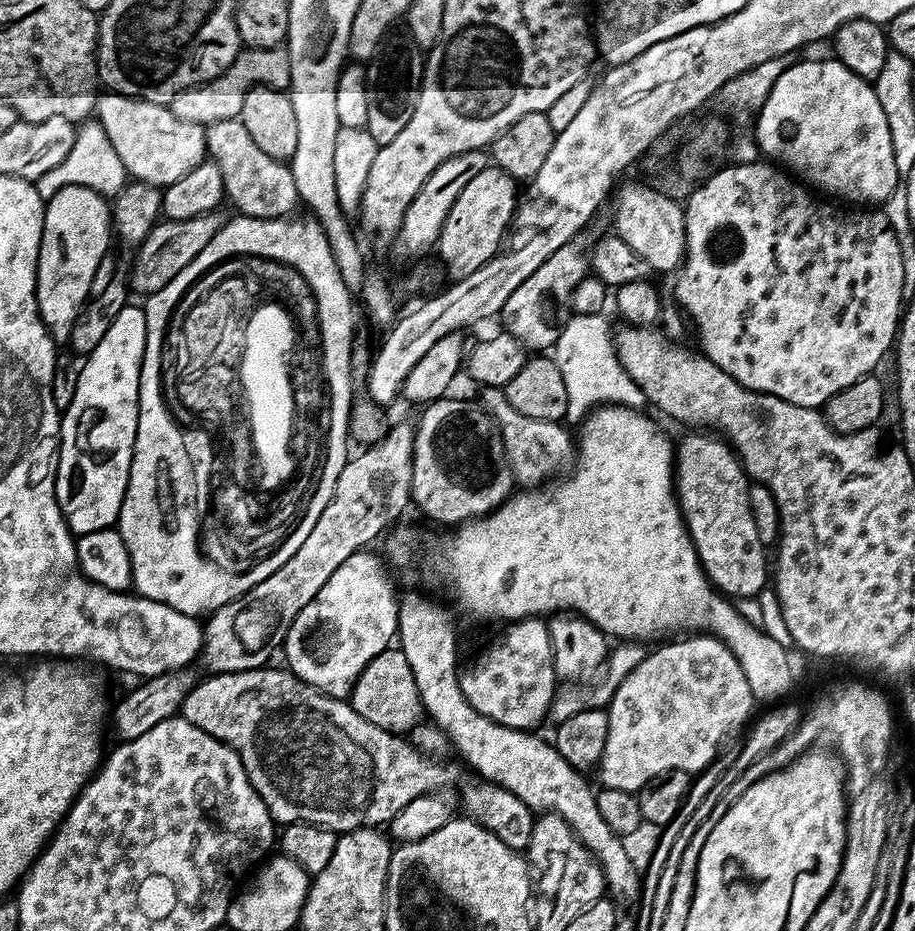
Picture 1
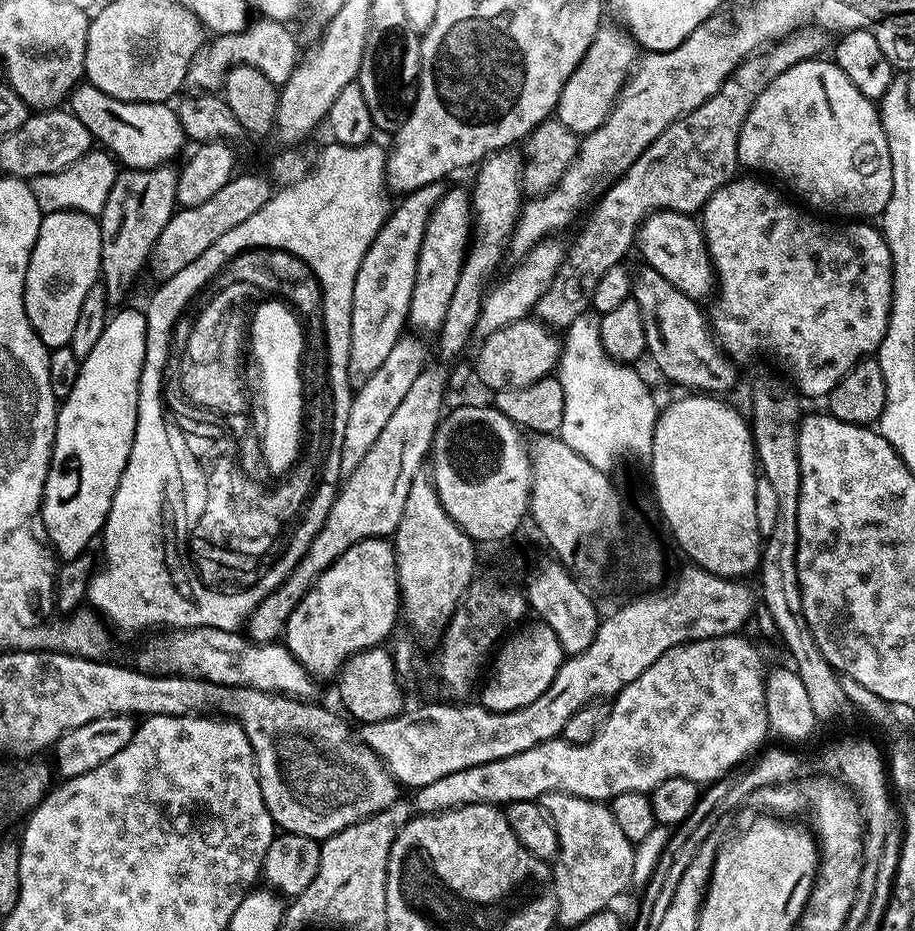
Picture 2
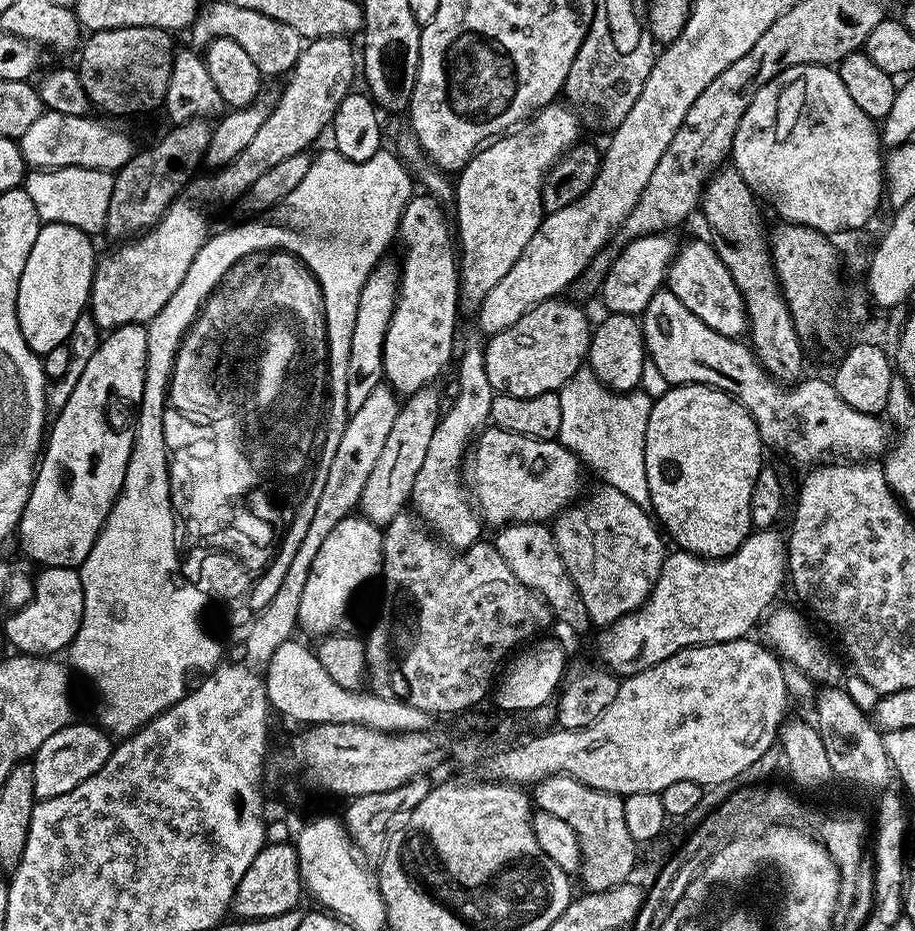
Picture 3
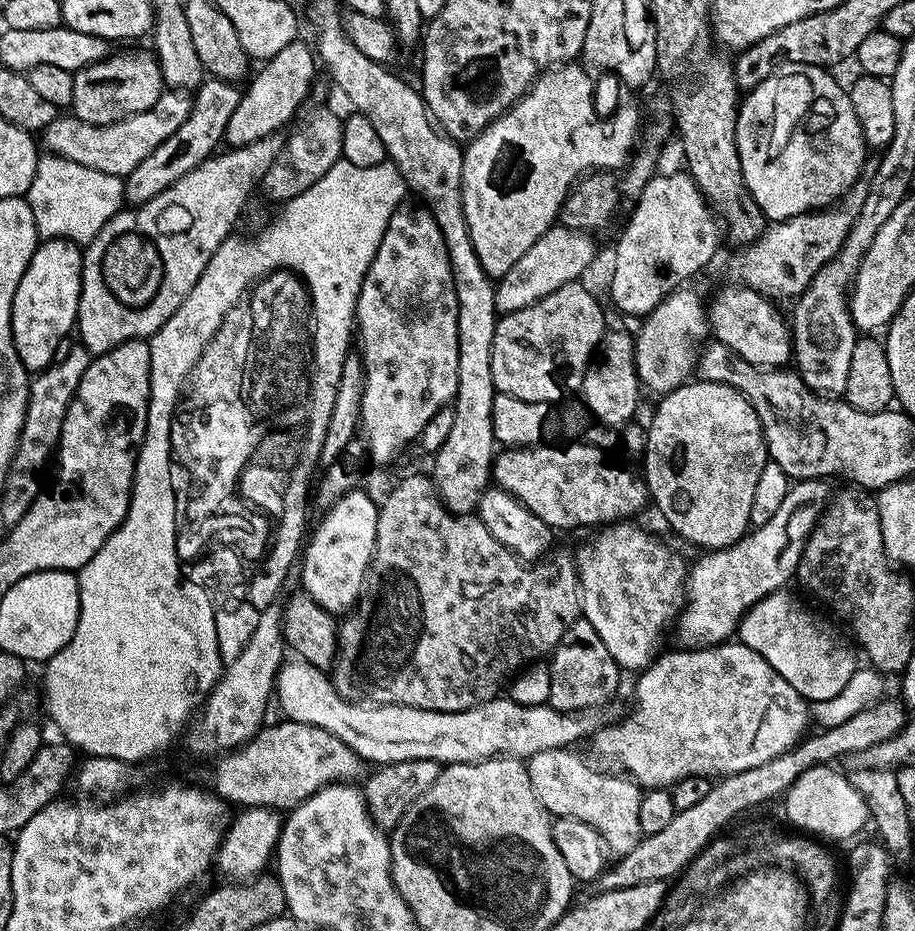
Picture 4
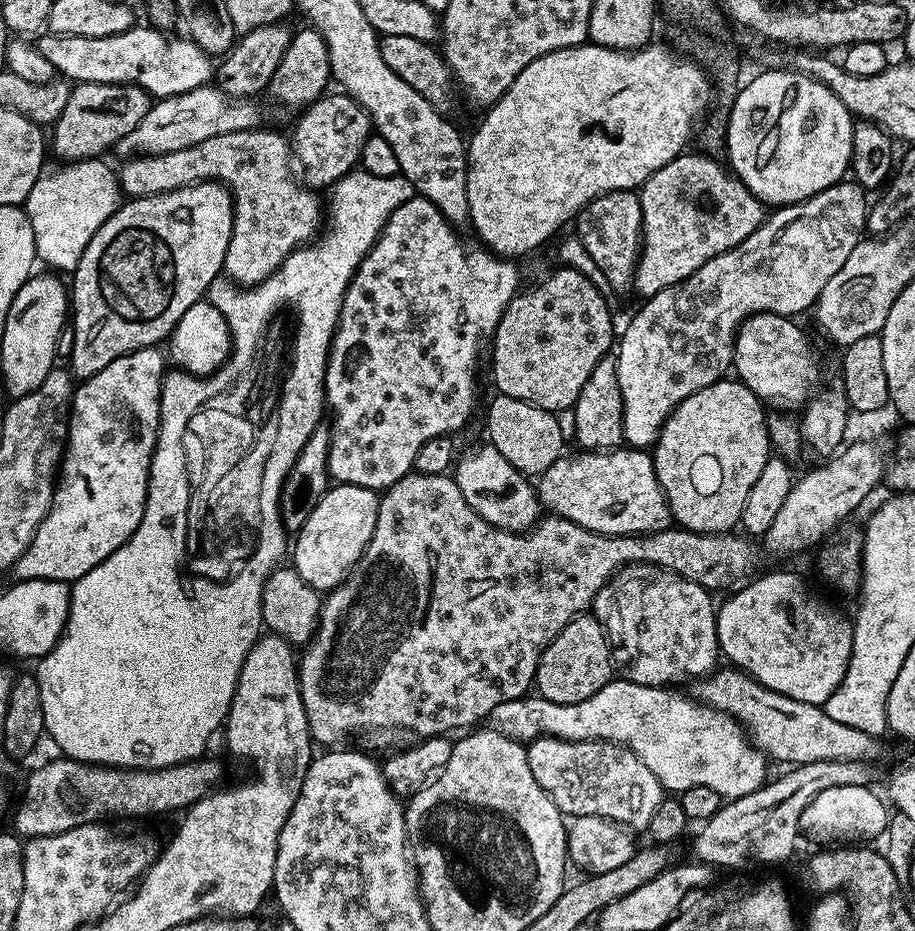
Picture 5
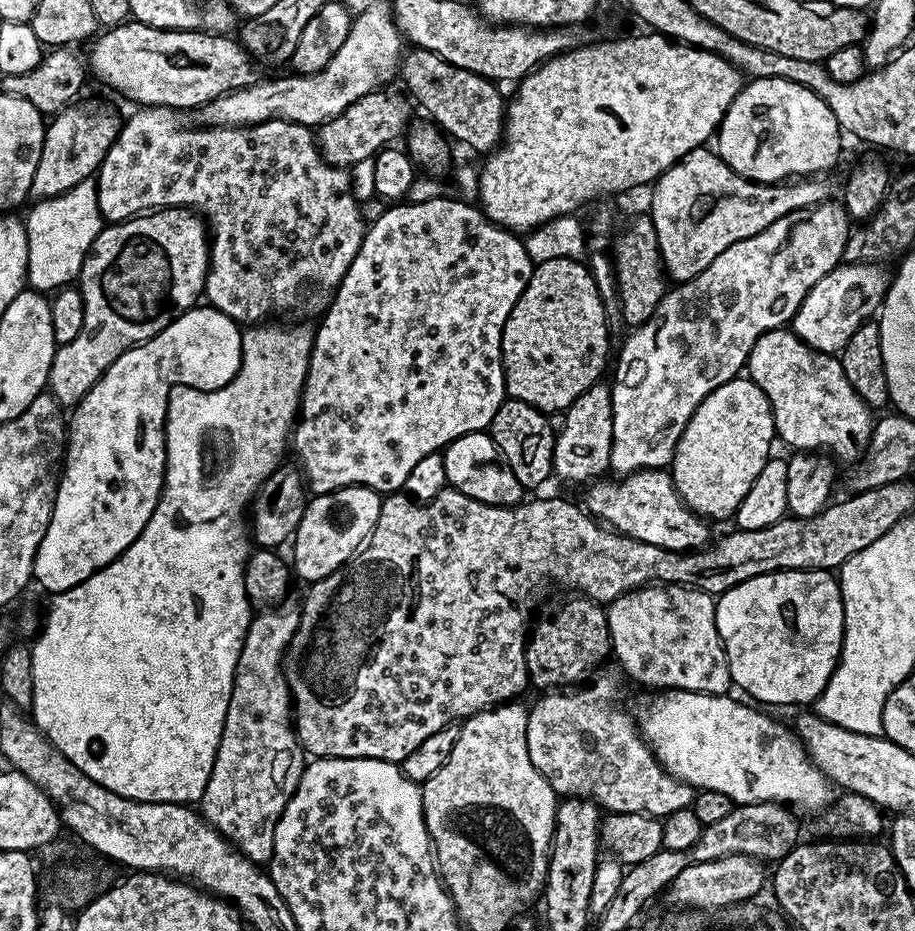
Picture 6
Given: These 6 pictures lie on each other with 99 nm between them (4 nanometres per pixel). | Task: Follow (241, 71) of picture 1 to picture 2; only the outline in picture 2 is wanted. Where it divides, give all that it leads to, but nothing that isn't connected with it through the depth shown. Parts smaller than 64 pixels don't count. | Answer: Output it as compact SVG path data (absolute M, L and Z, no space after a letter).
M260 18L257 21L257 24L256 21L249 23L241 32L217 35L213 39L216 40L213 44L211 41L201 48L200 53L193 58L192 64L188 67L186 84L193 93L216 92L223 89L226 74L235 64L245 64L254 66L254 70L262 70L262 74L266 74L266 78L270 78L270 82L277 86L283 86L288 81L298 63L296 40L292 37L291 27L276 20Z

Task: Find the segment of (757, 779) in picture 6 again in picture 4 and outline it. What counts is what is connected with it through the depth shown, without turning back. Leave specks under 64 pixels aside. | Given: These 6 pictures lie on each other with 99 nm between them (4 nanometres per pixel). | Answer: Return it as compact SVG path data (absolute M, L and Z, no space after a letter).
M299 658L289 659L281 664L280 672L276 676L274 696L277 701L280 699L280 708L287 719L325 728L330 734L342 738L342 742L346 742L346 746L350 746L350 750L354 750L360 756L361 761L368 763L369 760L372 766L397 764L411 760L433 760L442 766L474 764L478 760L493 758L515 758L524 762L529 756L542 754L546 750L576 746L583 736L591 737L602 724L599 716L601 713L596 710L559 712L549 708L547 704L522 706L511 698L487 700L470 710L461 712L434 712L401 704L370 704L347 700L339 696L331 679L321 669Z

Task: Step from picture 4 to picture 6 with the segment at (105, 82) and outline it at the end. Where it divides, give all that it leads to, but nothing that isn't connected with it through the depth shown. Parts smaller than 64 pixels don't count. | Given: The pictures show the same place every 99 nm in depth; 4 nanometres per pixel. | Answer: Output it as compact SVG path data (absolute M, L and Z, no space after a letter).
M80 106L55 113L44 129L42 154L34 170L31 195L37 201L50 199L52 196L62 195L84 179L91 177L106 158L119 132L120 124L114 117L95 116L92 112L83 112Z

